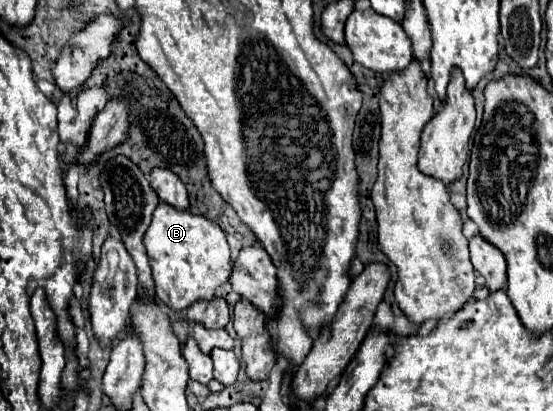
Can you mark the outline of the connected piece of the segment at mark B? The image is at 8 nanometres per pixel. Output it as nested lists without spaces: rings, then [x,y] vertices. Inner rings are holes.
[[[154,168],[148,174],[148,180],[162,200],[152,214],[150,228],[144,236],[144,246],[156,282],[156,296],[164,300],[172,310],[186,310],[200,298],[214,298],[214,290],[228,280],[230,248],[226,242],[226,234],[222,234],[222,228],[216,222],[192,214],[190,210],[178,210],[188,208],[188,192],[182,180],[172,174],[172,170]]]

